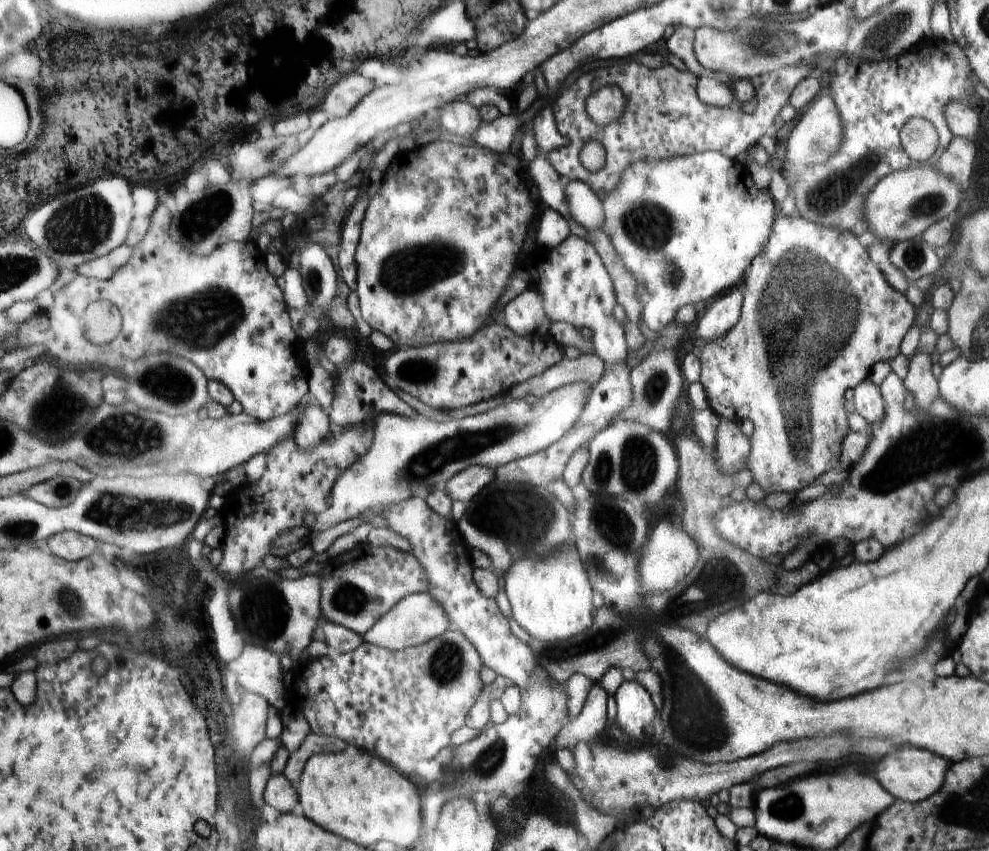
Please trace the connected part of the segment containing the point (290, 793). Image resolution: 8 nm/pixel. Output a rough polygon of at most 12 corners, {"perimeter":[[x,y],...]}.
{"perimeter":[[284,772],[270,774],[263,796],[281,814],[300,801]]}

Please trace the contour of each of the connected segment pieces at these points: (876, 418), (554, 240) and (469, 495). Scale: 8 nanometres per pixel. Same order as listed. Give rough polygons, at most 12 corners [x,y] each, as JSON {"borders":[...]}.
{"borders":[[[866,379],[855,386],[853,407],[868,422],[882,422],[879,386]],[[544,208],[534,230],[538,247],[556,248],[570,235],[567,220]],[[469,466],[444,485],[466,504],[497,480],[490,466]]]}

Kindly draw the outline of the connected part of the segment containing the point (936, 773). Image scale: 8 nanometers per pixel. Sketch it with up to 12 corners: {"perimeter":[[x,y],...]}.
{"perimeter":[[894,747],[872,768],[897,800],[922,802],[941,789],[949,760]]}

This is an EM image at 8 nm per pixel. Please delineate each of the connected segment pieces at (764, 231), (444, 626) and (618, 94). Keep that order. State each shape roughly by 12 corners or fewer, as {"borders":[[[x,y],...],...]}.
{"borders":[[[718,151],[634,162],[603,231],[662,331],[736,287],[774,202]],[[432,594],[400,602],[363,635],[390,650],[440,637],[453,620]],[[618,86],[590,93],[586,112],[597,126],[616,122],[626,106]]]}

